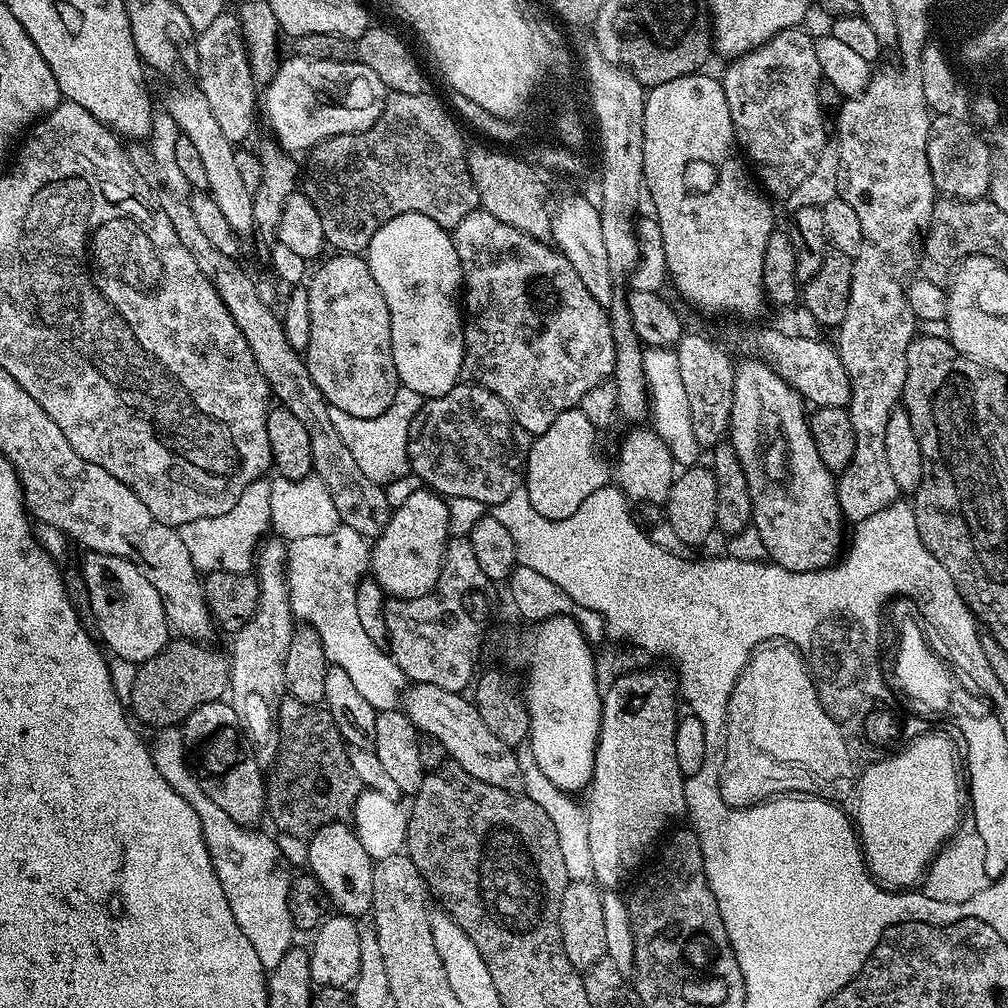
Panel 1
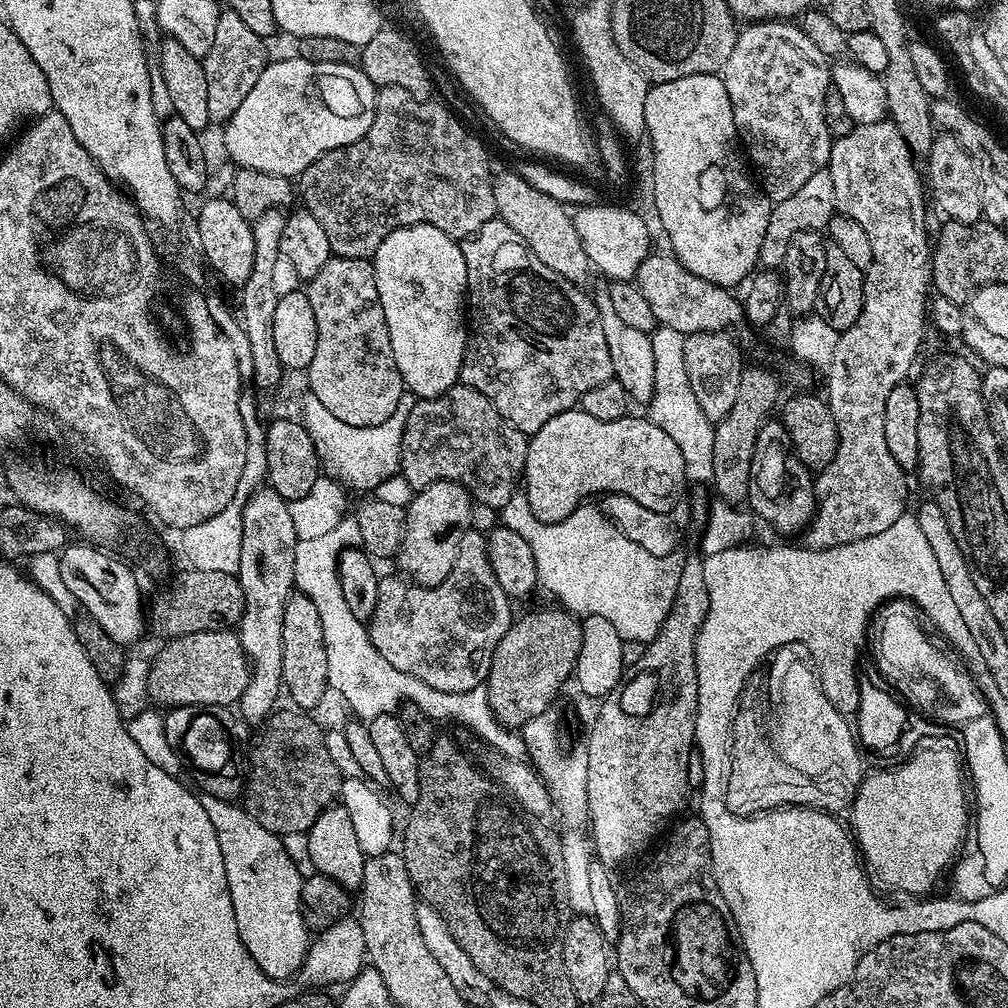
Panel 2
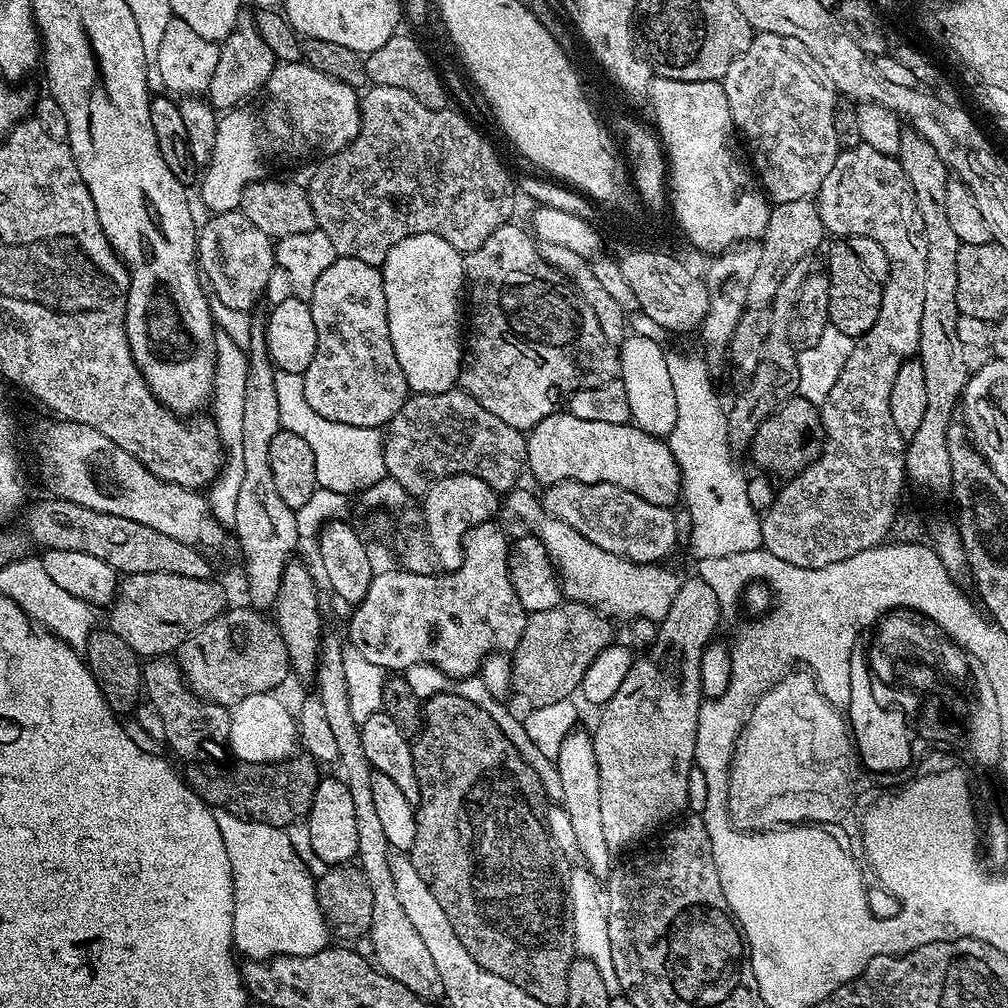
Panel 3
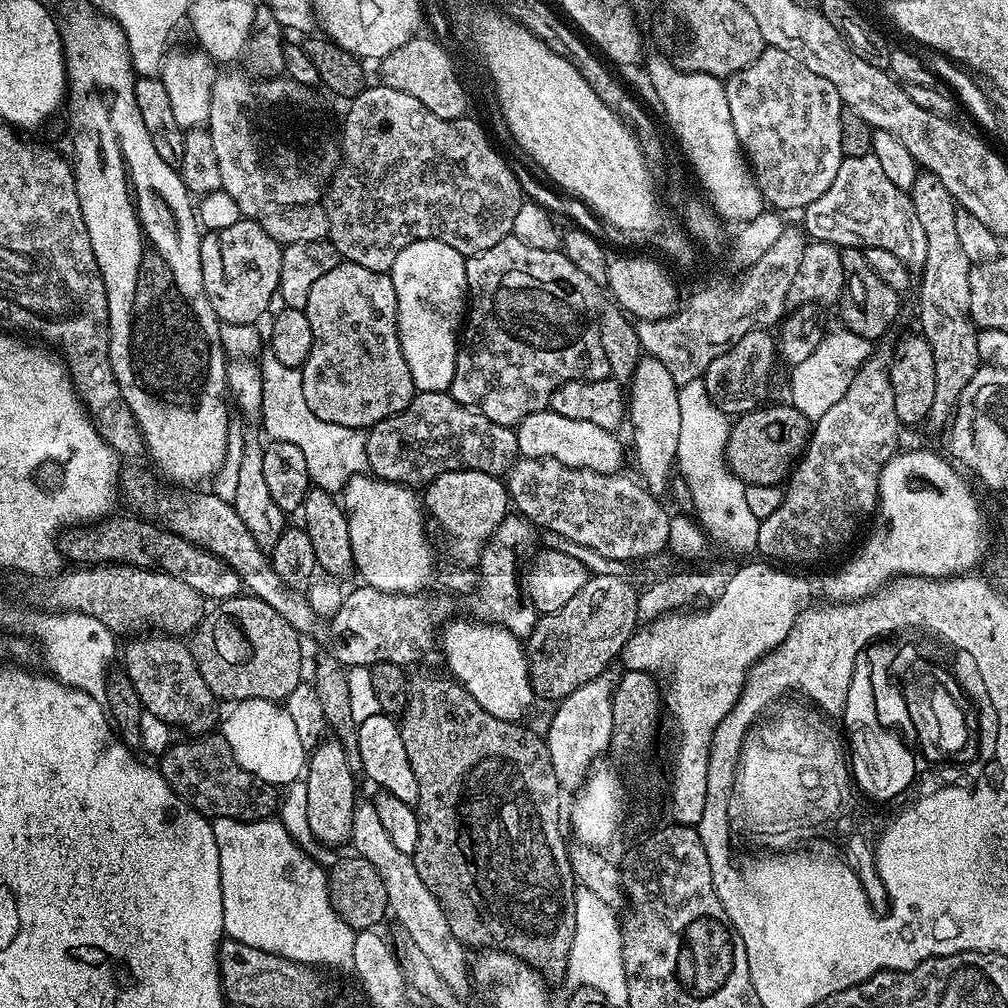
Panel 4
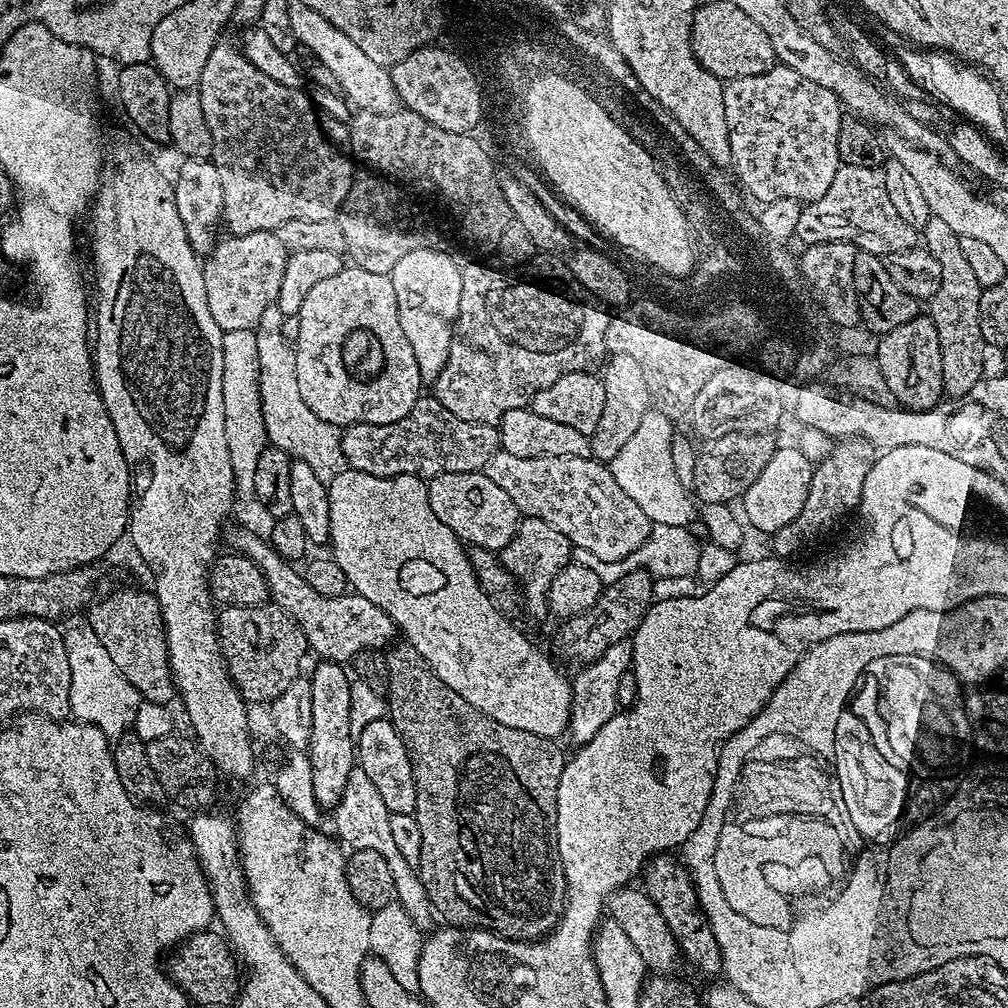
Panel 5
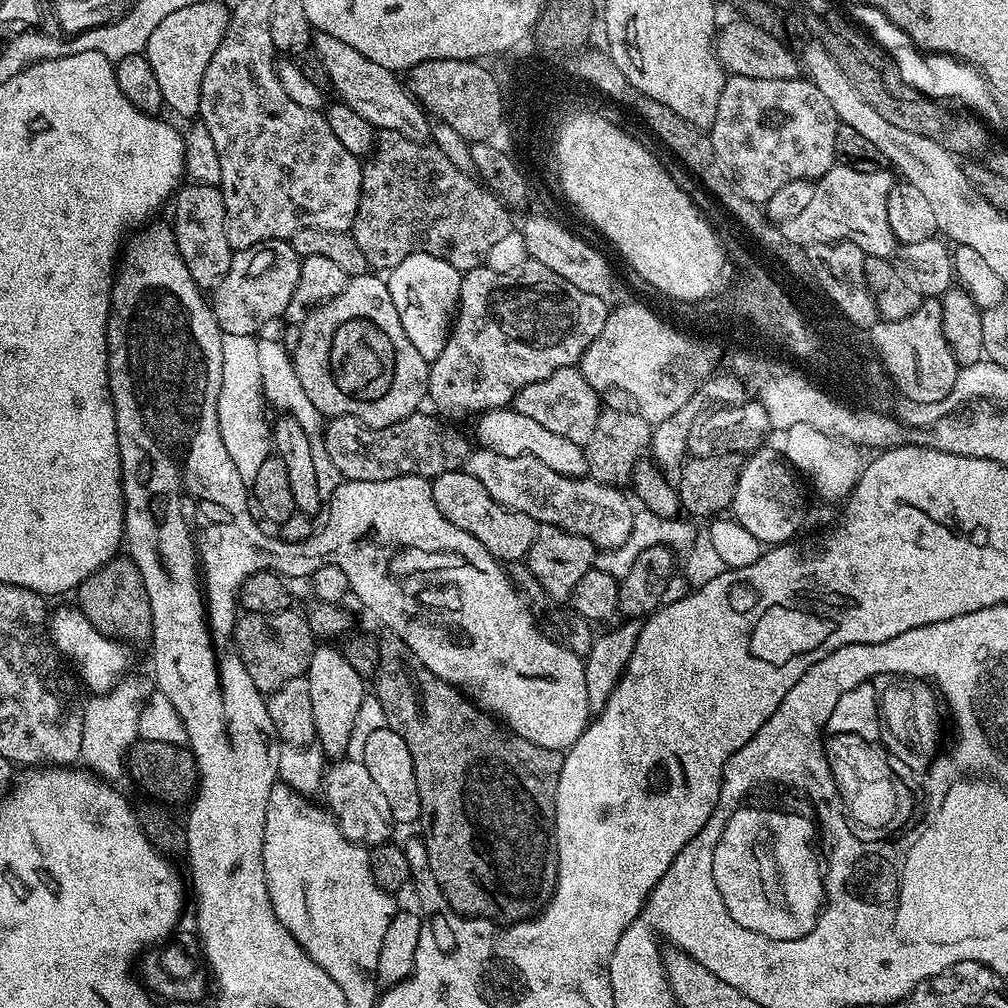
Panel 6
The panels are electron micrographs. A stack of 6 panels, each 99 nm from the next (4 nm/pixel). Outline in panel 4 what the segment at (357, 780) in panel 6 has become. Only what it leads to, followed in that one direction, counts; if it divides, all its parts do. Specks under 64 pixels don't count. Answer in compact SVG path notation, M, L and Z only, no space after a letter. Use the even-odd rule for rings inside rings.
M372 802L357 803L352 819L352 835L350 844L353 844L355 855L366 858L378 874L382 874L382 882L386 882L386 898L388 899L388 911L401 924L403 933L414 940L415 945L423 951L423 956L431 963L434 972L450 986L450 990L457 994L464 994L470 988L470 956L465 945L454 938L450 930L450 922L446 922L446 914L442 906L438 906L438 898L430 894L426 882L422 882L418 875L416 863L411 855L402 853L390 842L381 819L378 818L378 810Z

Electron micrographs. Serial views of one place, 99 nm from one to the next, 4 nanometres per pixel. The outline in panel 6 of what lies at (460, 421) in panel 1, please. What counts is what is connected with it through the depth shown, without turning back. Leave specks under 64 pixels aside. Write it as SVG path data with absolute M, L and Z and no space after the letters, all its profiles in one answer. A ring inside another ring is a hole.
M417 410L404 420L394 422L385 428L371 428L353 416L333 416L323 425L322 439L326 454L334 466L338 466L344 480L361 480L362 482L382 482L399 476L426 476L435 478L447 472L458 472L468 460L470 445L460 432L451 432L440 420L427 416L424 410Z

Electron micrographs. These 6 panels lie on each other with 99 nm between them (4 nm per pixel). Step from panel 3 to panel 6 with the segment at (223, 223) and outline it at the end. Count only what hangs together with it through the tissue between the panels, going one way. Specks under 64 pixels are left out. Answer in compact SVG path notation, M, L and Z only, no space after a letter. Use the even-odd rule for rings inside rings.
M267 240L233 251L230 270L226 270L210 296L210 307L220 331L256 336L259 328L266 327L271 320L279 321L298 284L301 259L288 240Z

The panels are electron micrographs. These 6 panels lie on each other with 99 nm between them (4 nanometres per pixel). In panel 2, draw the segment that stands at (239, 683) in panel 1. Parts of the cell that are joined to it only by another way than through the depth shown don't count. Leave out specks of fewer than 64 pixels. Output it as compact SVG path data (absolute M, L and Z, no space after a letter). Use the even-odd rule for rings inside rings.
M261 486L252 493L252 497L244 504L242 524L238 575L244 591L244 617L238 625L238 635L248 655L252 677L238 702L238 712L240 708L241 714L250 723L263 725L273 715L277 707L276 699L282 696L284 686L282 616L296 583L294 550L298 537L294 530L294 518L290 518L289 501L283 500L270 486Z

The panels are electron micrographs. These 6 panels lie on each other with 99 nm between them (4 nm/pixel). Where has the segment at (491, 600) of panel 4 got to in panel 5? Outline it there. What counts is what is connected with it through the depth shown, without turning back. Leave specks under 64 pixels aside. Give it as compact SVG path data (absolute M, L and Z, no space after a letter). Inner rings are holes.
M525 515L520 525L516 527L514 538L499 553L499 559L504 568L519 584L522 593L523 611L528 616L540 620L549 615L548 595L550 582L558 578L558 570L565 568L572 559L573 546L562 534L562 530L554 530L550 522L542 522L542 518Z

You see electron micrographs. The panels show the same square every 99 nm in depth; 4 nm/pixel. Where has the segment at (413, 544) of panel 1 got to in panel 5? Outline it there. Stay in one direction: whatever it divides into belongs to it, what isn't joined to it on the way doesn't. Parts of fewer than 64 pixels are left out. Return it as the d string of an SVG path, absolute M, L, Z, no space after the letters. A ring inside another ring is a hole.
M483 471L443 472L431 477L427 485L430 510L434 510L434 514L438 514L438 518L446 522L461 541L472 543L477 549L502 550L514 538L522 514L518 506L514 506L514 498L510 498L498 482L490 482Z

